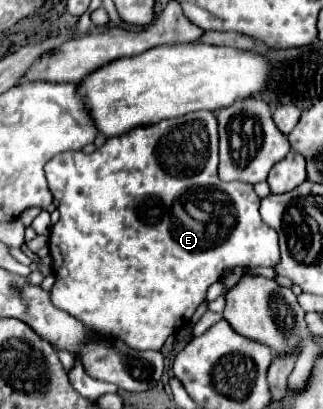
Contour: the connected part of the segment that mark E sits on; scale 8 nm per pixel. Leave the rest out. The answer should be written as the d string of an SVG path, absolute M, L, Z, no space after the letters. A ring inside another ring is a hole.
M191 112L191 114L185 114L181 118L173 118L173 120L161 120L159 124L153 124L153 126L139 126L139 128L133 128L131 132L127 132L125 136L119 136L119 138L109 138L101 148L97 148L95 152L91 154L85 154L85 152L63 152L63 154L57 154L53 156L47 164L45 164L45 178L47 178L47 184L49 184L49 190L53 194L53 198L57 200L57 208L61 212L61 218L59 222L51 228L51 236L49 236L49 254L53 258L53 272L55 272L55 284L53 288L49 290L51 294L51 300L53 300L53 306L55 308L61 308L65 312L69 312L75 320L81 320L81 324L85 328L91 328L93 334L97 336L103 336L103 338L115 338L115 340L121 340L125 344L129 344L129 348L133 350L161 350L161 346L165 344L165 340L175 334L179 328L183 328L185 324L189 324L195 308L205 300L205 294L207 294L207 288L217 282L221 278L221 274L231 268L231 266L277 266L279 264L279 244L277 244L277 232L273 228L269 228L261 216L259 216L259 196L255 194L253 186L251 184L243 184L243 182L221 182L217 178L217 120L215 120L215 114L213 112Z

